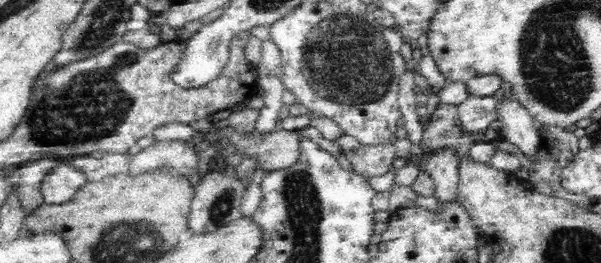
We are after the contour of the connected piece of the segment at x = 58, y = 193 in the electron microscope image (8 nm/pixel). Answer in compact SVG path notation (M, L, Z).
M66 161L58 164L44 176L41 194L48 205L64 205L87 181L82 172L74 170Z

